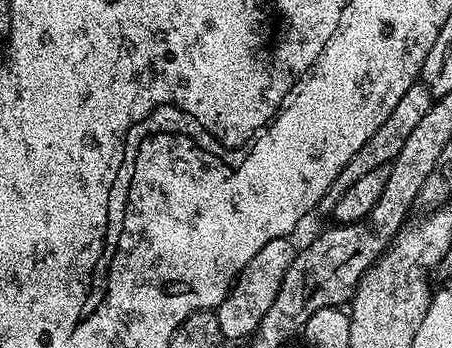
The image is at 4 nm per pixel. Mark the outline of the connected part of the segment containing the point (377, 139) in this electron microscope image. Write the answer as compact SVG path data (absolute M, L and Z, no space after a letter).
M420 81L414 83L412 89L408 89L408 93L404 93L404 97L400 97L396 109L392 109L392 113L388 113L384 125L380 125L380 129L376 129L376 133L372 133L372 137L368 137L368 141L364 141L364 145L360 145L360 153L356 153L356 157L352 157L346 162L344 169L340 169L340 173L336 173L336 181L332 181L328 193L324 193L324 197L317 205L317 210L323 211L326 217L333 216L336 201L340 201L340 197L344 197L344 189L351 187L359 177L372 173L372 169L380 169L393 163L400 153L400 149L404 149L404 144L408 142L410 134L416 130L416 125L420 125L420 120L426 116L428 109L434 104L434 100L435 96L431 95L423 83Z

